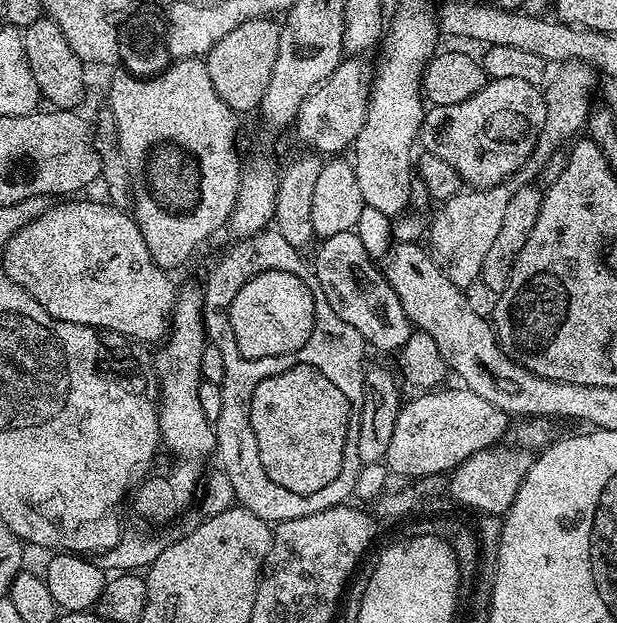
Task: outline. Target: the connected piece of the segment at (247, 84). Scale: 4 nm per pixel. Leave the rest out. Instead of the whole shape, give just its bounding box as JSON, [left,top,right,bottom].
[204,17,280,115]

